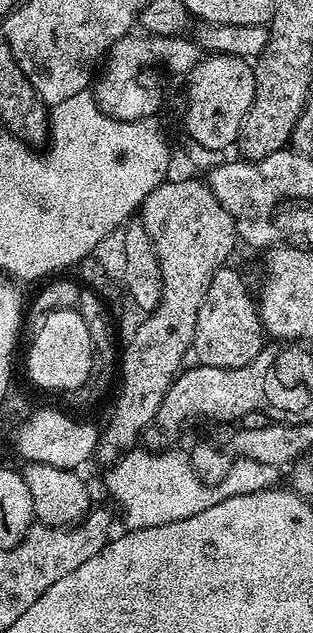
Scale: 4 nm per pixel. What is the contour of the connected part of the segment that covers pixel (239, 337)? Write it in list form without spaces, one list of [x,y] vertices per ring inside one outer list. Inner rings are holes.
[[[233,265],[221,267],[211,277],[211,289],[199,305],[199,317],[195,321],[195,337],[192,354],[197,354],[196,362],[202,367],[215,369],[239,369],[247,361],[255,361],[261,348],[266,346],[267,336],[261,326],[261,312],[258,304],[249,296],[245,279]]]

